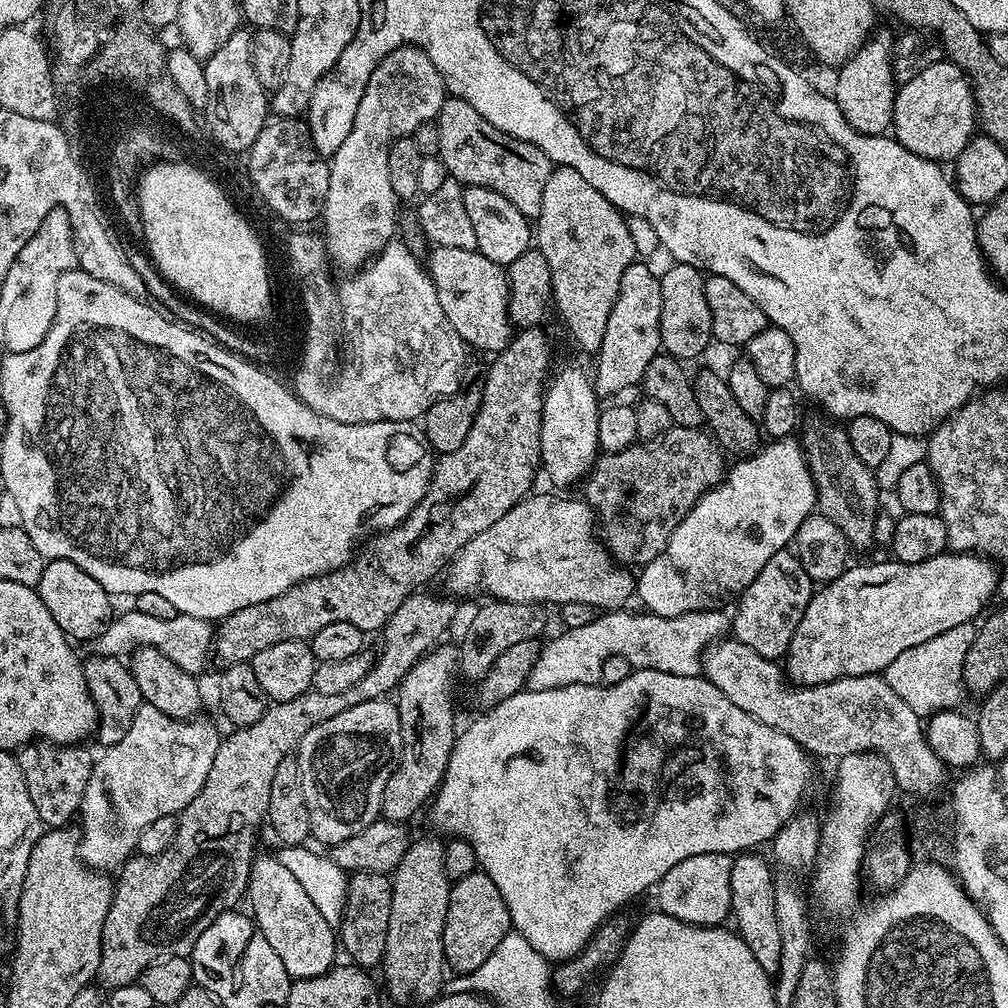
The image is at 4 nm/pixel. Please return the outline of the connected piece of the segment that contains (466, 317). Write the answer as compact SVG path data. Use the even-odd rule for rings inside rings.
M437 247L431 251L427 253L426 271L438 294L442 314L450 318L450 326L454 326L469 349L477 348L487 354L504 351L514 336L514 325L508 319L508 277L505 269L478 251Z

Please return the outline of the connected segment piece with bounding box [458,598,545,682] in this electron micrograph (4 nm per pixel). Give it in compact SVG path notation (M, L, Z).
M496 598L493 604L484 604L472 616L464 632L464 645L458 648L458 668L472 682L483 680L500 654L518 642L535 640L544 628L543 607L535 604L519 604L515 598Z

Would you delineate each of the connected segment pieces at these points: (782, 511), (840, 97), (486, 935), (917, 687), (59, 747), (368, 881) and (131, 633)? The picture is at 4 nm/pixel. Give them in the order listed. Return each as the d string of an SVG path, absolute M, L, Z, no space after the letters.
M792 438L782 440L772 440L765 443L759 450L745 455L736 465L727 469L726 475L715 488L704 493L704 497L696 503L690 510L690 514L686 514L686 518L682 518L680 525L674 530L674 534L670 538L670 542L666 546L666 550L662 550L662 554L658 554L658 558L654 558L650 563L643 565L638 572L638 600L645 604L647 611L654 616L681 616L687 612L702 612L713 607L715 600L720 600L723 596L739 597L744 592L750 582L754 582L754 578L758 578L758 574L762 570L762 566L766 566L766 562L770 562L770 558L774 558L774 554L785 551L795 541L796 531L802 525L804 519L808 515L817 511L816 506L816 487L812 481L812 475L808 469L808 460L804 456L801 460L792 460Z
M873 31L862 47L850 59L841 64L836 76L834 99L838 110L863 136L883 136L892 127L892 111L896 101L898 83L892 71L893 33Z
M479 870L466 874L466 878L455 881L450 890L446 922L442 930L447 967L456 974L478 970L478 966L482 966L482 962L486 962L486 958L498 950L498 942L506 938L511 928L510 910L506 910L506 902L502 902L498 886L494 886L494 882L490 882L490 878Z
M975 623L954 626L954 630L946 630L946 634L937 634L934 638L922 642L919 646L910 646L910 650L902 650L894 662L885 668L882 675L890 690L914 710L922 718L928 718L932 713L940 712L944 709L955 709L963 696L966 696L964 687L964 667L966 666L966 654L970 654L970 646L976 637L977 625Z
M33 742L19 749L18 759L26 790L30 790L30 798L34 801L34 810L38 810L41 825L63 828L75 821L86 794L86 782L90 782L93 753L88 753L84 746L74 744Z
M353 872L348 877L344 916L338 925L338 944L349 961L365 970L379 969L386 954L386 934L390 930L392 882L382 872Z
M129 610L115 617L112 623L100 636L98 641L98 652L101 656L116 656L119 658L127 657L129 654L136 651L137 647L141 648L156 648L162 654L166 654L166 658L170 658L170 662L177 664L184 672L193 674L200 674L200 671L208 664L208 656L210 660L210 653L214 648L214 628L211 623L202 618L194 618L193 616L186 616L177 614L174 618L154 618L151 614L142 614L135 610Z

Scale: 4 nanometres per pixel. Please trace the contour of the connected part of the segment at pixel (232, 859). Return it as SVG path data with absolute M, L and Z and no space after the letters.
M428 590L414 592L408 596L406 602L402 602L402 606L398 606L398 610L394 610L392 617L384 624L382 629L382 637L384 636L384 653L382 653L381 656L377 655L375 659L373 659L366 678L362 678L362 682L354 682L354 686L350 690L346 690L342 694L322 694L315 690L309 690L303 692L298 698L290 698L281 704L273 703L264 711L262 718L258 718L258 722L254 722L245 728L236 728L232 730L229 736L227 733L227 735L221 739L220 745L218 746L218 754L214 754L214 766L210 770L210 774L206 774L206 782L202 786L202 790L198 790L194 802L190 802L190 806L186 806L184 811L179 813L178 834L174 838L170 850L166 850L161 856L141 856L139 854L133 854L124 861L122 867L119 869L118 875L120 875L120 877L118 875L115 877L110 910L106 914L106 922L102 926L102 954L100 955L98 980L99 983L102 982L105 984L105 989L111 990L118 986L137 983L140 975L146 970L146 966L150 966L154 962L158 962L167 956L191 957L192 947L198 942L202 930L206 930L206 926L210 926L210 922L214 922L214 918L218 918L224 912L233 911L233 909L239 905L236 903L238 903L240 899L241 901L245 899L249 884L248 879L251 874L252 859L254 857L252 847L256 844L256 827L262 824L262 821L267 817L268 807L270 806L270 782L274 782L274 773L278 770L278 762L282 762L282 758L289 756L293 749L299 745L300 739L302 739L315 724L321 724L324 720L334 718L334 714L342 714L342 710L346 710L355 704L378 700L395 693L404 680L404 675L407 674L427 652L432 651L433 648L441 643L440 635L451 626L452 619L456 616L456 608L451 604L453 601L451 599L448 600L443 600L440 596L431 596Z

